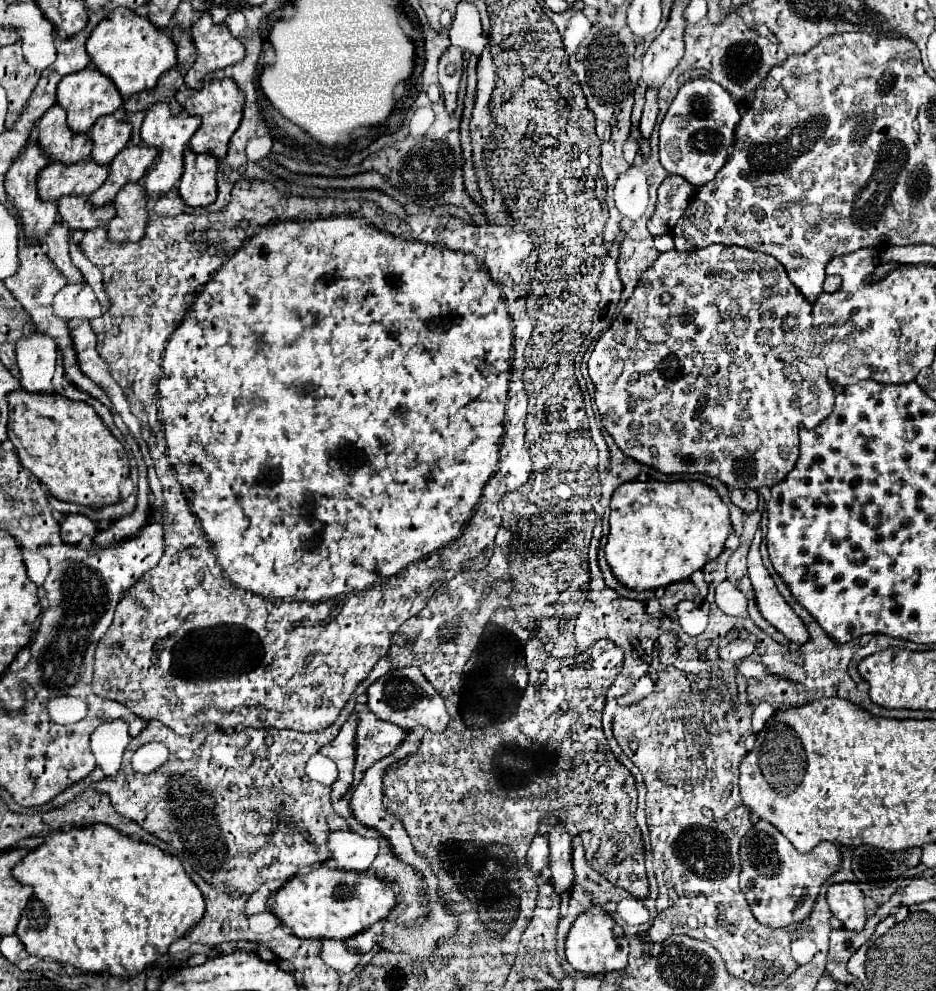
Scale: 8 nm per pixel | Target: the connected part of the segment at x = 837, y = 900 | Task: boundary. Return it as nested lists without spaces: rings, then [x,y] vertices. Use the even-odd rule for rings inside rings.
[[[838,882],[828,886],[826,894],[830,910],[842,920],[844,928],[862,930],[866,924],[864,894],[856,882]]]

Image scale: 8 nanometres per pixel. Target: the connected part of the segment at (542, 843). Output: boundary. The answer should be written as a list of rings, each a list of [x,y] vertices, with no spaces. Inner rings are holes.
[[[536,834],[530,848],[528,848],[528,854],[526,854],[526,864],[528,868],[538,876],[542,874],[544,868],[548,868],[548,838],[546,836],[540,836]]]

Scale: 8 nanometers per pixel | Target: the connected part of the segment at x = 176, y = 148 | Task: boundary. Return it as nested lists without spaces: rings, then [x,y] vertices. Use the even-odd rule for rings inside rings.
[[[154,104],[146,110],[146,116],[144,116],[144,122],[142,122],[142,130],[140,130],[140,136],[142,136],[142,144],[144,146],[152,146],[158,150],[158,156],[156,160],[150,164],[146,176],[140,180],[140,184],[144,186],[146,194],[152,194],[152,196],[162,196],[166,192],[170,192],[176,182],[180,180],[182,176],[182,154],[184,154],[184,148],[188,146],[190,138],[194,136],[194,132],[198,130],[200,126],[200,118],[198,116],[188,116],[188,114],[172,114],[168,104]]]

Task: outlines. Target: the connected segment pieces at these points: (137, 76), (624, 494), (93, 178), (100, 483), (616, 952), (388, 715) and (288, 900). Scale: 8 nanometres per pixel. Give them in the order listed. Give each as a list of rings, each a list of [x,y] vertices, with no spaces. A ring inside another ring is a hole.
[[[116,8],[110,18],[102,20],[94,28],[86,42],[86,52],[94,68],[116,84],[122,98],[152,90],[162,72],[174,68],[176,64],[176,48],[172,44],[172,38],[152,26],[148,18],[136,16],[128,8]]]
[[[632,480],[616,488],[610,502],[610,536],[606,544],[606,560],[612,566],[614,576],[632,590],[656,590],[672,582],[688,580],[694,570],[700,570],[706,562],[714,560],[722,550],[730,534],[730,512],[720,500],[718,492],[700,480]]]
[[[82,160],[70,166],[48,164],[38,174],[38,196],[40,200],[56,202],[62,196],[84,196],[88,198],[108,178],[108,168],[98,166],[92,160]]]
[[[20,388],[8,394],[8,408],[8,440],[14,444],[22,466],[30,470],[42,484],[46,484],[54,498],[84,506],[106,506],[120,500],[118,486],[124,478],[128,478],[128,458],[124,458],[124,446],[110,434],[92,406],[88,406],[86,402],[74,402],[60,394],[34,394]]]
[[[590,908],[580,914],[566,938],[566,960],[568,964],[584,974],[608,974],[628,966],[628,938],[624,930],[602,910]]]
[[[398,668],[390,670],[386,676],[378,678],[370,688],[368,688],[368,702],[366,706],[374,716],[386,722],[394,722],[396,726],[404,730],[412,730],[416,726],[424,726],[430,732],[444,732],[448,724],[448,712],[444,706],[444,700],[438,696],[438,692],[430,686],[428,680],[424,680],[424,674],[418,668]],[[386,688],[386,696],[384,696]]]
[[[328,866],[314,868],[304,876],[290,878],[280,890],[274,892],[272,912],[278,920],[292,930],[298,938],[334,938],[346,940],[362,928],[372,926],[376,920],[388,916],[396,906],[396,894],[390,886],[366,872],[332,870]]]

